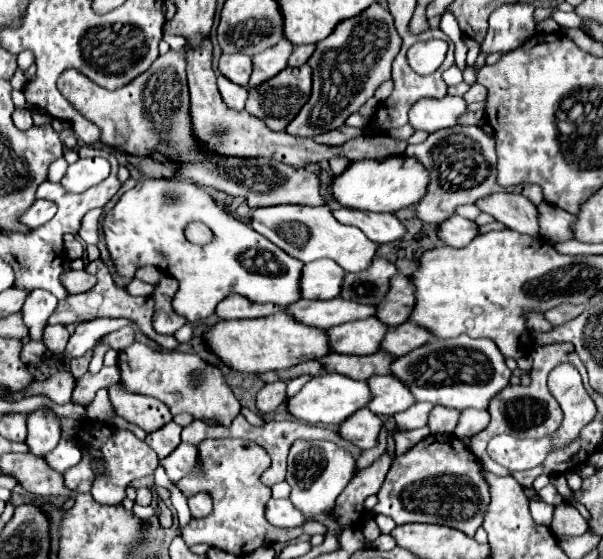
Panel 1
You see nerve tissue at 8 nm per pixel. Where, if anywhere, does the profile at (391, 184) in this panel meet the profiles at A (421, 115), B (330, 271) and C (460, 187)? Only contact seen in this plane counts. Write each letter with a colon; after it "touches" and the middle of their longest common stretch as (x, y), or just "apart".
A: apart
B: apart
C: touches (428, 175)

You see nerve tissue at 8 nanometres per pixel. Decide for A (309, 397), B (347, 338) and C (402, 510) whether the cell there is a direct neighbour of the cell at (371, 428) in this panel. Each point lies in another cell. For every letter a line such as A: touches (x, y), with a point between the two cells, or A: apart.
A: touches (351, 416)
B: apart
C: apart

